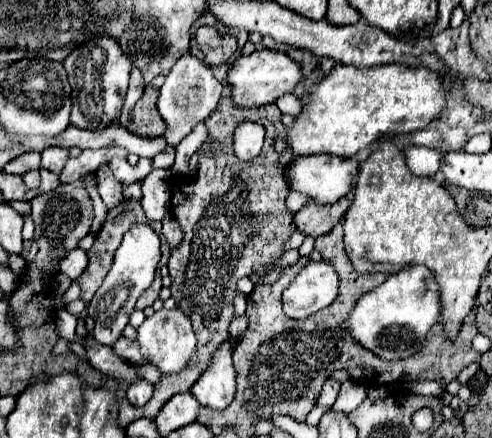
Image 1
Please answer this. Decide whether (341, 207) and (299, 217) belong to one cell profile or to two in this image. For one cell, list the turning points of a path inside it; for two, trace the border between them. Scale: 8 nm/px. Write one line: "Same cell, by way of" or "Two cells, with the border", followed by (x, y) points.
Same cell, by way of (334, 217)

